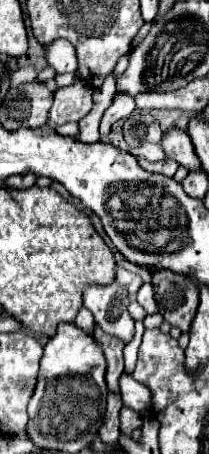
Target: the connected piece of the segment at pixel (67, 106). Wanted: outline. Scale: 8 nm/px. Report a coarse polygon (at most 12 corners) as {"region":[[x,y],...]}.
{"region":[[78,80],[54,92],[48,120],[78,122],[92,110],[92,88]]}

